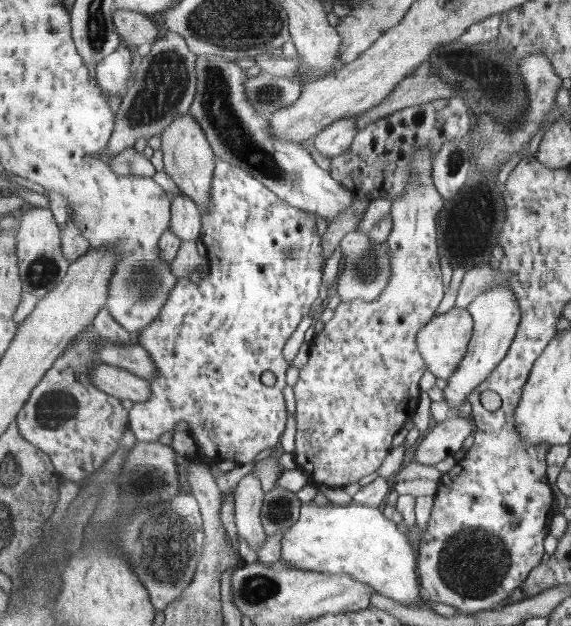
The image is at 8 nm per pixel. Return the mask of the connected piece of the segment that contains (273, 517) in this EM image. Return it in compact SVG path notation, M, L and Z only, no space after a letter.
M275 486L265 494L262 508L262 524L267 535L278 530L286 531L300 519L302 502L296 492L290 492L282 486Z

